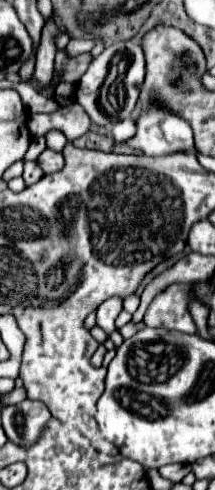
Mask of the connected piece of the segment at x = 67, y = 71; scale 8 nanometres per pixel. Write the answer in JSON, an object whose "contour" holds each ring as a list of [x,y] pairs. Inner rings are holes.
{"contour":[[[63,50],[55,58],[55,70],[63,72],[61,82],[73,82],[75,84],[81,78],[81,74],[85,72],[85,68],[89,66],[89,62],[91,62],[89,54],[81,54],[77,58],[67,58],[67,54]]]}

